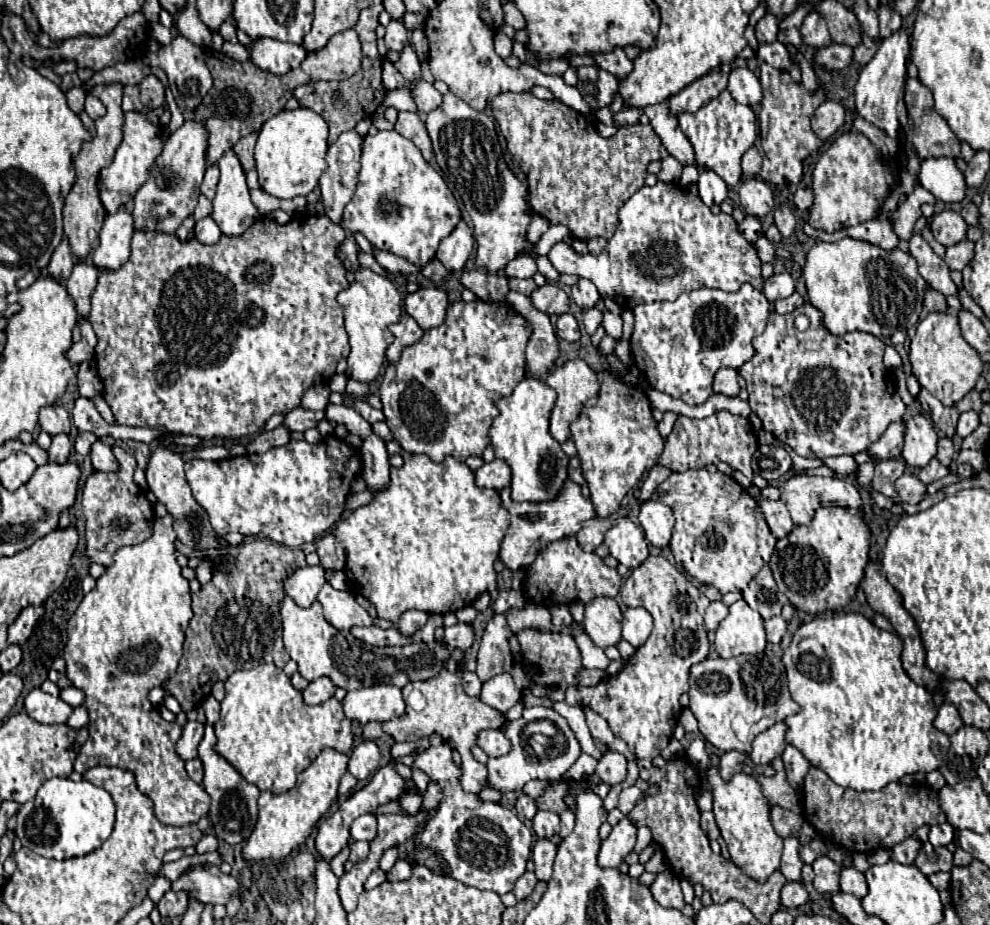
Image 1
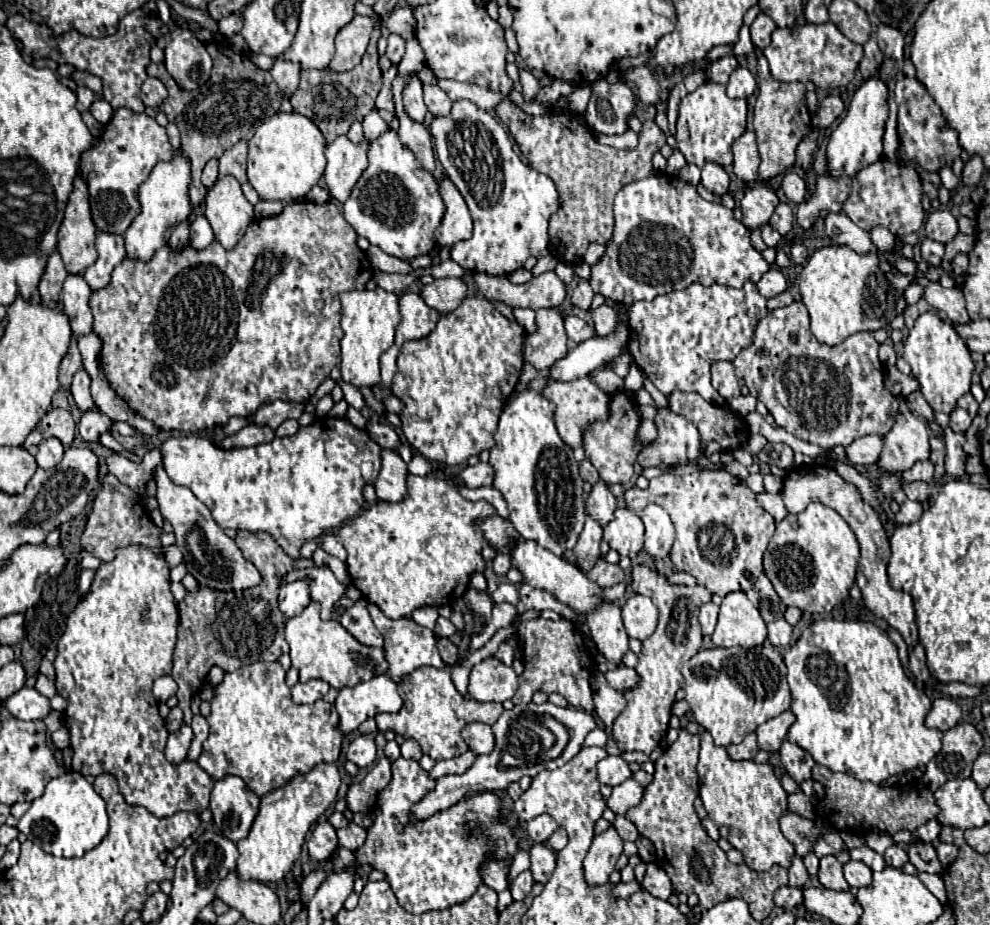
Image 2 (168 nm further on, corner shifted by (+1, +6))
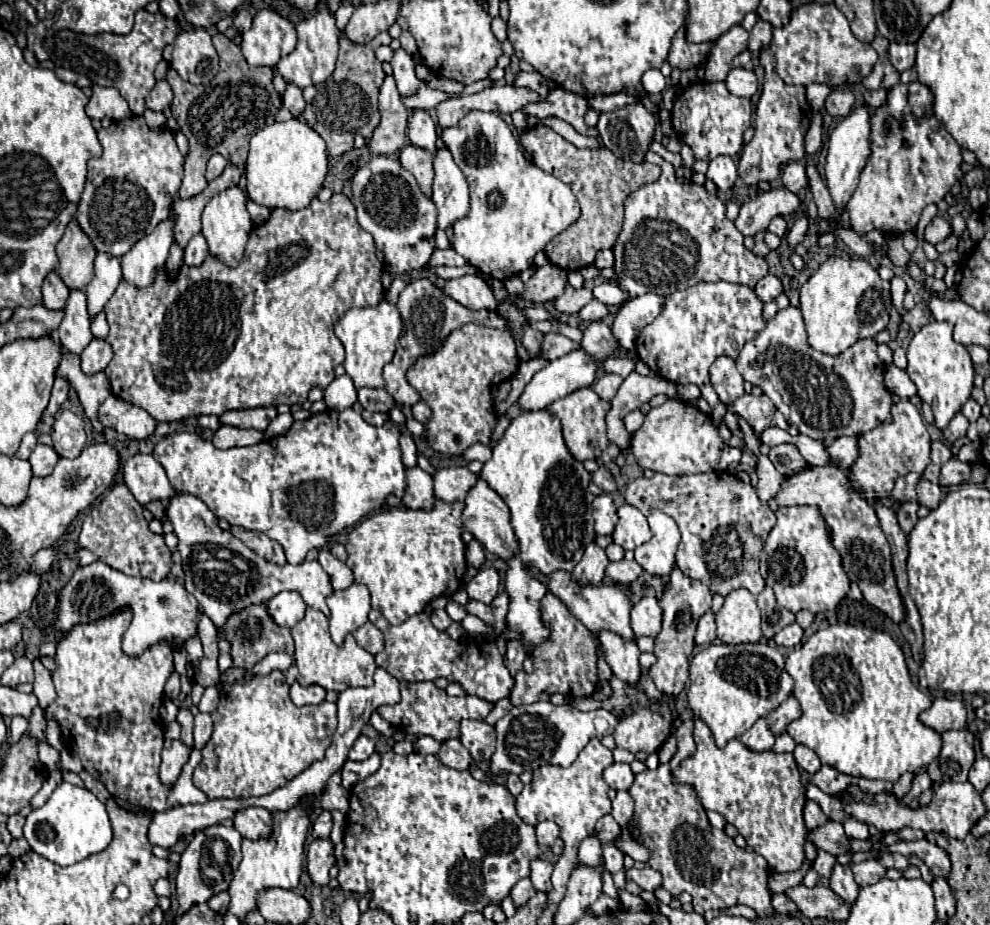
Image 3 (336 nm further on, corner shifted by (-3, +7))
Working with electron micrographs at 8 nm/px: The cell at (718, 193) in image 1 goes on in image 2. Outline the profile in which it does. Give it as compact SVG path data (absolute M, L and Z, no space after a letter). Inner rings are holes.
M708 162L702 168L702 184L712 194L724 194L724 192L728 192L730 176L722 166L718 166L714 162Z

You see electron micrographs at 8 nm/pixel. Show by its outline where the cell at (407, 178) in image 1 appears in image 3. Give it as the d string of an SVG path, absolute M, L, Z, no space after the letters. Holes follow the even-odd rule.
M374 155L362 169L358 169L352 177L352 203L360 227L374 237L392 275L420 269L428 263L436 249L434 233L438 207L422 193L414 175L404 169L394 155Z

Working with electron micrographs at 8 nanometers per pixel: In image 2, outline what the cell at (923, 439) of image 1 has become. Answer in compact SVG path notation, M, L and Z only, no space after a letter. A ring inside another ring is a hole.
M910 410L900 412L892 430L882 440L882 454L876 462L878 472L900 474L916 462L928 460L928 434L930 430L924 418L912 414Z

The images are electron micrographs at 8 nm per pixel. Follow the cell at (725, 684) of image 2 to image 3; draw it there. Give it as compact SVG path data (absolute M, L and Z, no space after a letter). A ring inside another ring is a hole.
M720 643L720 645L710 645L710 647L706 647L704 651L700 651L698 655L694 655L694 659L692 659L692 663L690 663L690 687L688 687L688 703L690 703L690 709L694 711L694 715L698 717L698 719L702 719L708 727L710 727L710 731L712 731L712 735L714 735L714 739L716 739L716 745L718 747L724 747L730 739L736 739L736 737L740 737L742 733L746 733L760 717L766 717L770 711L774 711L776 707L780 707L780 703L784 703L790 695L792 695L792 687L794 687L794 679L788 675L788 671L784 669L784 657L782 657L782 653L776 649L776 647L770 647L768 643L742 643L742 645L724 645L724 643Z

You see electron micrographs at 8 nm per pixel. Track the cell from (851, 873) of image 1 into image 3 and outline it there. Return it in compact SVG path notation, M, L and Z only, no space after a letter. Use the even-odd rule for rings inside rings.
M870 859L870 861L862 861L862 863L854 863L852 873L854 873L854 881L860 887L866 887L866 885L878 883L886 875L886 869L880 865L878 859Z

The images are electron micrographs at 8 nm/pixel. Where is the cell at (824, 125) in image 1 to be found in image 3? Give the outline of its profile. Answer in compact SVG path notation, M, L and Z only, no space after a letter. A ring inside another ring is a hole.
M834 89L826 99L826 111L832 117L846 117L854 105L854 95L850 91Z

